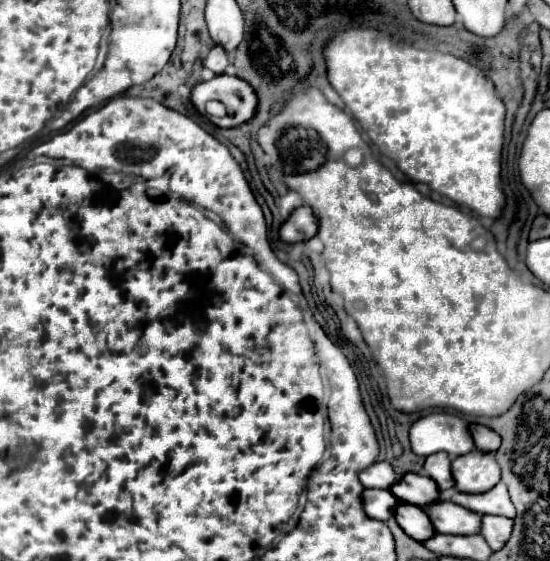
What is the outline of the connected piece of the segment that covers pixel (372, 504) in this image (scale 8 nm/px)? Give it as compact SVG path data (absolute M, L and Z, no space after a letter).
M364 491L364 509L370 513L370 517L386 521L394 517L394 507L398 505L398 499L390 491Z

